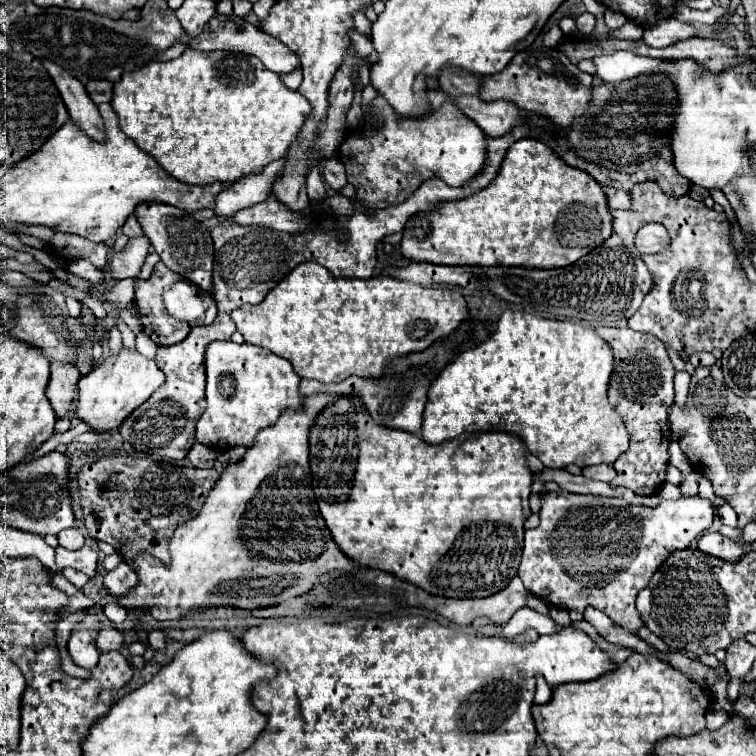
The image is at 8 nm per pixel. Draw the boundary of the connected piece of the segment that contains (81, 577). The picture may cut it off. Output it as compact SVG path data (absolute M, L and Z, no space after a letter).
M65 569L63 571L63 575L77 587L77 589L83 589L83 585L89 581L89 577L85 575L85 573L81 573L81 571L77 571L77 569Z

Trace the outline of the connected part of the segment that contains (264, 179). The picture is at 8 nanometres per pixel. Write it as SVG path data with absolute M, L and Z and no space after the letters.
M285 159L273 161L273 163L269 163L269 167L263 169L263 173L247 175L241 181L233 183L229 189L221 191L217 195L215 215L231 217L239 209L245 209L245 207L251 207L255 203L265 201L271 193L273 179L279 177L279 173L283 171L283 165L285 165Z

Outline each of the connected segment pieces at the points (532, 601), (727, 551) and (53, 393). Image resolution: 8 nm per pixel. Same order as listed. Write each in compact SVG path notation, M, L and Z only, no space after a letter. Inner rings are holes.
M533 594L528 595L527 607L543 615L549 614L549 605L547 605L547 603L545 603L545 601L543 601L541 598Z
M705 533L699 539L699 551L707 553L707 555L713 555L717 559L723 559L727 563L735 563L743 555L741 545L735 543L733 539L723 537L721 533Z
M51 363L51 379L47 385L47 399L51 401L51 407L55 409L57 419L65 419L69 415L71 403L77 399L77 381L79 371L75 365L61 365Z

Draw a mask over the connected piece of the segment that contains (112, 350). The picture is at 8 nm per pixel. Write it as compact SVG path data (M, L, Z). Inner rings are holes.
M117 327L111 329L111 335L109 335L109 355L119 355L123 343L121 343L121 333Z

